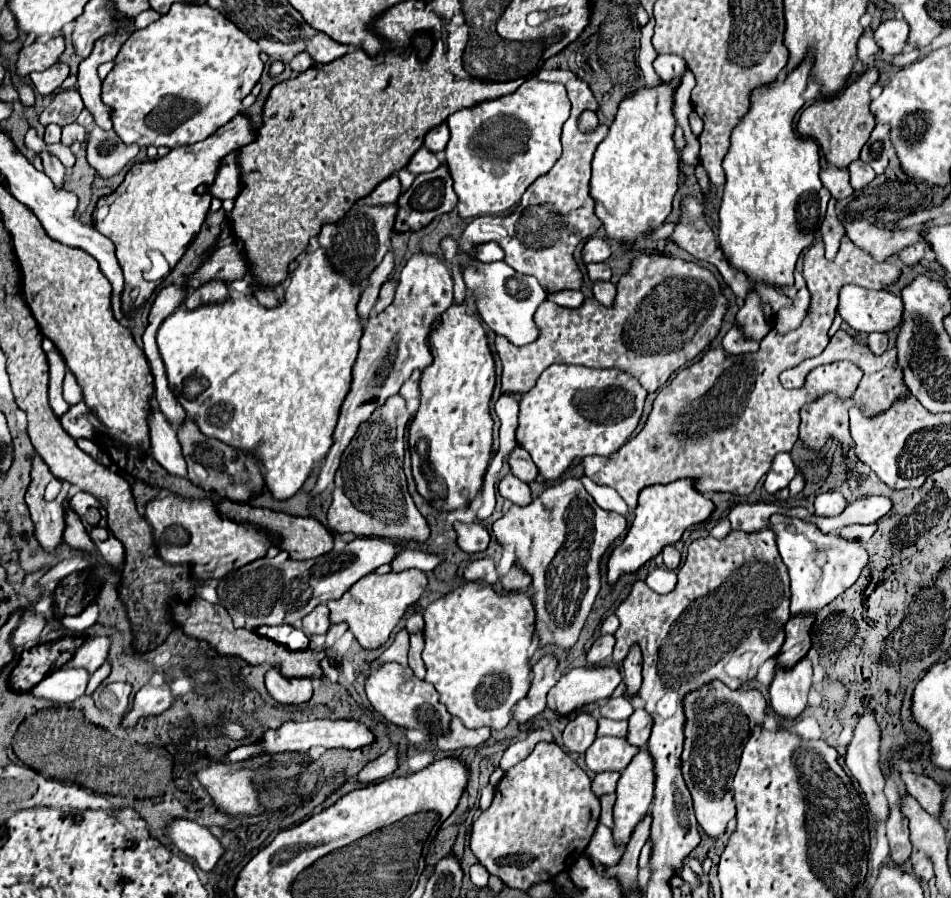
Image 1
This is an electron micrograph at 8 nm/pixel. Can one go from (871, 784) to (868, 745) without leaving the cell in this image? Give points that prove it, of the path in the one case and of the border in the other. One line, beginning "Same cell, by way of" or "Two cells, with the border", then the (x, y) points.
Same cell, by way of (869, 765)

